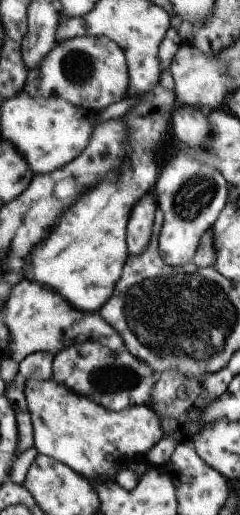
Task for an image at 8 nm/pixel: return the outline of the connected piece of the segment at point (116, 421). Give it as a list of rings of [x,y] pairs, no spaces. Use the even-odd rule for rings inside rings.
[[[53,378],[44,381],[27,379],[24,395],[32,422],[33,447],[39,454],[51,457],[73,469],[73,472],[85,477],[89,484],[115,476],[116,472],[125,469],[131,460],[142,459],[164,434],[158,416],[147,405],[133,405],[120,411],[107,410],[89,397],[75,394]]]

